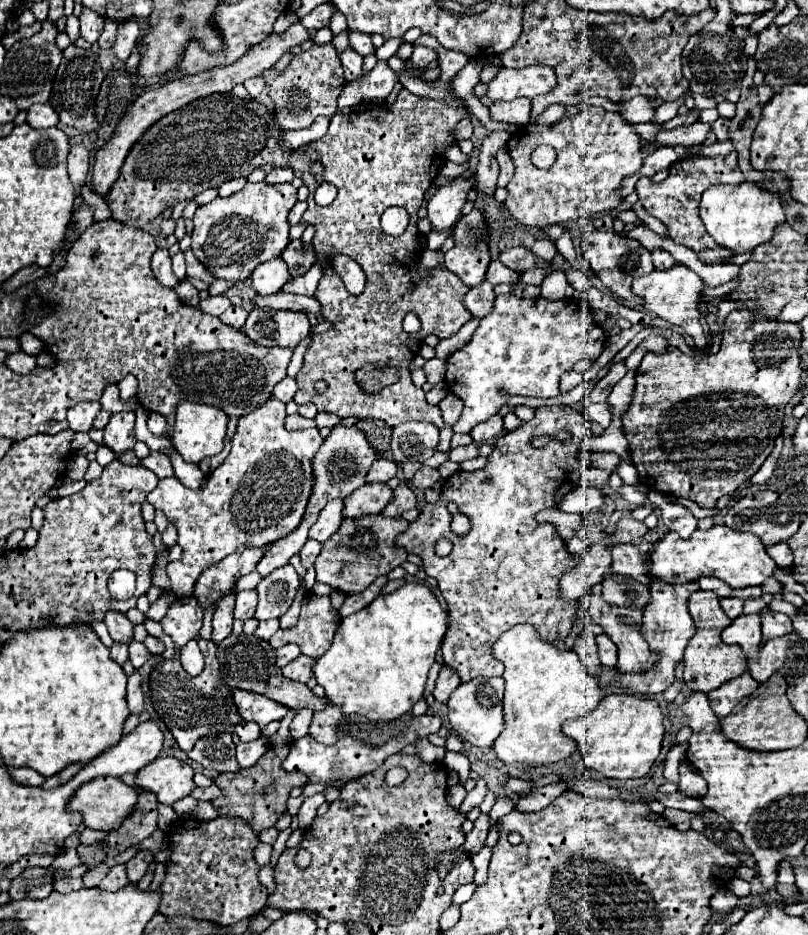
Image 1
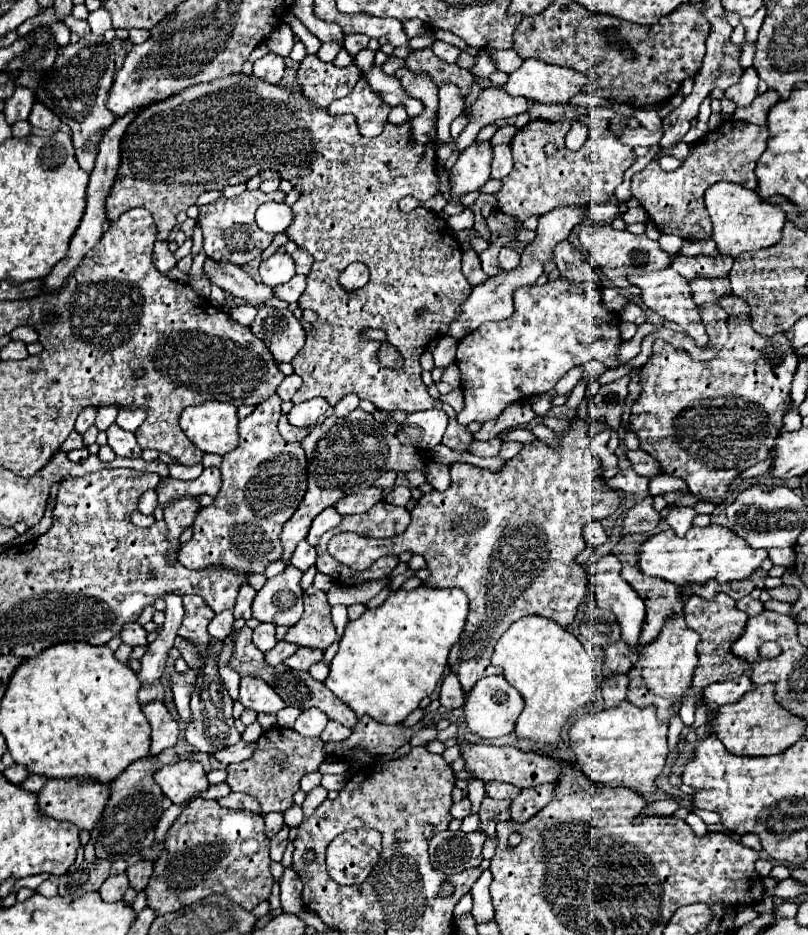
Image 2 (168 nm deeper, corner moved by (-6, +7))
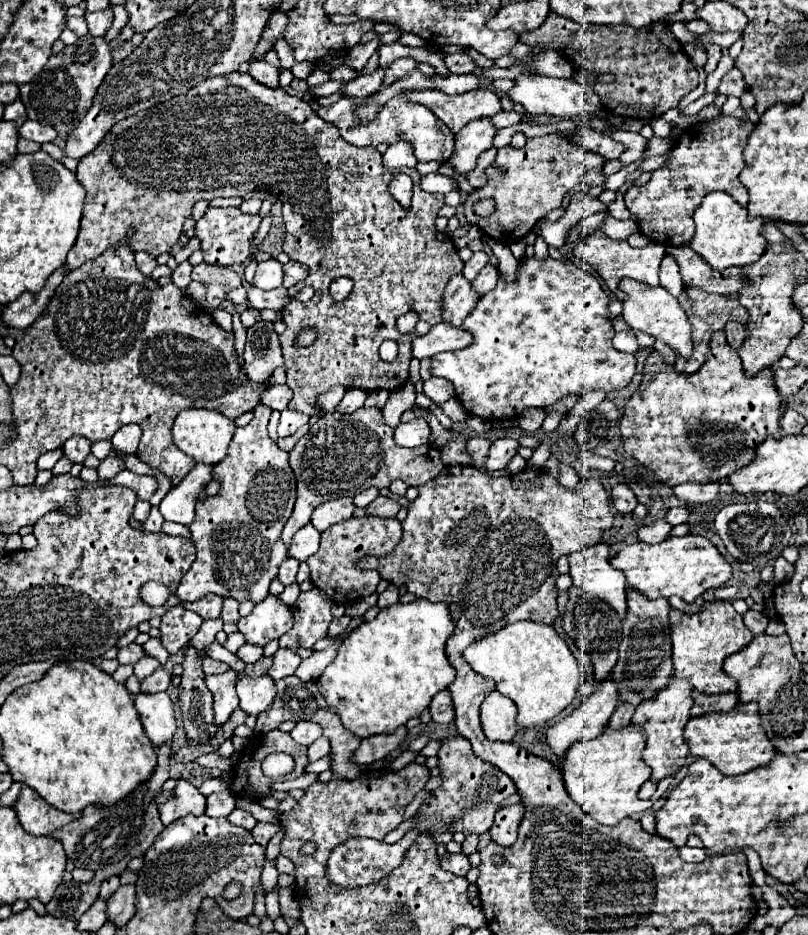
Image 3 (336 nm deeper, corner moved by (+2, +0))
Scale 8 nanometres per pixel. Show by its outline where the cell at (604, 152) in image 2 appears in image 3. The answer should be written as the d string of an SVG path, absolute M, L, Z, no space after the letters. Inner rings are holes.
M560 133L544 135L544 137L534 137L528 139L528 143L522 149L514 147L504 147L498 149L496 163L486 169L488 183L482 189L474 189L466 201L464 201L464 215L468 223L478 225L488 237L506 243L508 241L518 241L526 237L532 227L552 209L558 209L564 195L572 191L580 183L588 185L602 185L602 157L596 153L588 153L584 149L572 149L568 145L566 137ZM496 167L504 167L506 175L502 175ZM484 197L492 197L496 201L496 211L490 217L478 217L472 211L472 203Z

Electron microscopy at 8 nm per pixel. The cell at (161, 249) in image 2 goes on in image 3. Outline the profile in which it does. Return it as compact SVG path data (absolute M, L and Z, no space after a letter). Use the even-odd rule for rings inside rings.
M136 253L134 257L136 257L136 265L138 265L138 269L140 269L144 275L148 275L148 277L150 277L150 273L154 271L154 267L158 265L158 263L156 263L156 259L154 259L154 257L150 257L148 253Z

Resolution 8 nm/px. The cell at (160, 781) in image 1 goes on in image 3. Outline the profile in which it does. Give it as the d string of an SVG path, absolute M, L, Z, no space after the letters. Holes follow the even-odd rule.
M180 779L176 781L174 797L160 805L160 819L164 825L170 825L172 821L178 821L186 815L204 815L206 811L206 797L188 781Z

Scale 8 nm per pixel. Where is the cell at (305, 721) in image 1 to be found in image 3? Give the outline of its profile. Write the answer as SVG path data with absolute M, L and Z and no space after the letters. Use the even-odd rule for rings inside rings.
M300 721L300 723L296 723L296 727L292 729L292 739L294 739L296 743L302 743L302 745L312 745L320 735L322 735L320 725L316 725L316 723L312 723L312 721Z

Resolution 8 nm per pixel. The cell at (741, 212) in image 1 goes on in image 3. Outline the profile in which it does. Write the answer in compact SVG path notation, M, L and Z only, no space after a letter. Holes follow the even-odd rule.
M716 191L704 197L702 205L694 211L692 215L696 233L694 239L690 241L690 247L702 255L702 259L712 267L712 269L726 269L732 265L748 265L754 263L762 257L766 249L766 241L760 235L764 219L760 217L750 217L746 207L738 205L728 193Z

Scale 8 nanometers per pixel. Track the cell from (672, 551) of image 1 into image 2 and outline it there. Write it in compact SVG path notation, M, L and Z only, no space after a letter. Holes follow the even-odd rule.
M710 524L706 528L692 526L686 536L674 534L674 530L666 530L650 536L640 548L640 570L648 576L658 576L674 584L698 582L704 584L708 580L730 582L748 578L752 572L760 568L760 564L768 558L766 550L756 550L744 542L738 534L728 530L726 526Z

